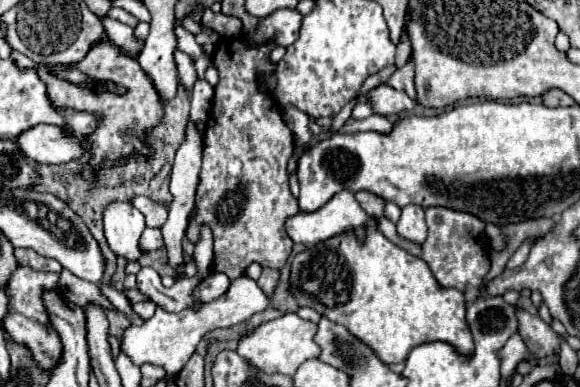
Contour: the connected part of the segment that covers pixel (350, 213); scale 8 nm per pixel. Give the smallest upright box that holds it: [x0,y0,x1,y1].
[286,190,376,246]

